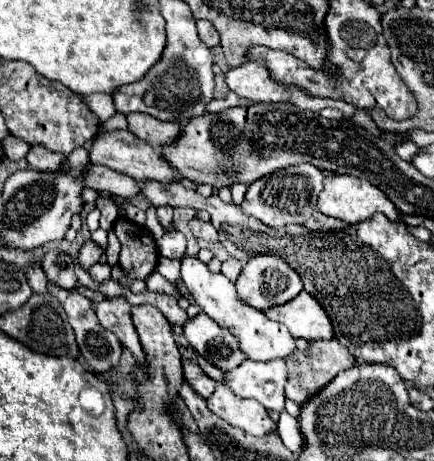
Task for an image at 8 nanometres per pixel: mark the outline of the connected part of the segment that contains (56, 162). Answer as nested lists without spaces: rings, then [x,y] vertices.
[[[32,146],[32,168],[36,170],[56,170],[66,156],[58,152],[50,152],[42,146]]]

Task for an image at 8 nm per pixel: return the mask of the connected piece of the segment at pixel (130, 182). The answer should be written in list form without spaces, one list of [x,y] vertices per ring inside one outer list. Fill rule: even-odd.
[[[90,166],[90,176],[86,176],[86,186],[100,190],[100,192],[108,192],[112,196],[118,198],[134,198],[140,196],[140,182],[136,182],[134,178],[116,172],[108,166]]]

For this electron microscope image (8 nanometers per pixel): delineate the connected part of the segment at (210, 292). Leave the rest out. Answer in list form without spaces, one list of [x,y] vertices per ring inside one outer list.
[[[182,256],[182,282],[186,284],[188,292],[194,296],[202,312],[206,312],[214,322],[218,322],[220,326],[228,328],[234,334],[234,338],[238,340],[238,346],[242,348],[248,360],[268,362],[274,358],[286,358],[290,356],[290,352],[296,350],[294,338],[290,336],[284,324],[272,322],[266,318],[264,312],[254,312],[254,308],[250,308],[248,304],[242,304],[242,300],[238,300],[234,284],[224,274],[212,274],[208,266],[198,258]]]

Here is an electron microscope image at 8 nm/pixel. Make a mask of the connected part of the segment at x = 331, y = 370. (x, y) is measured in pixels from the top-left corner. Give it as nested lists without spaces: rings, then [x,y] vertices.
[[[318,340],[310,342],[310,350],[304,354],[296,350],[288,358],[288,382],[286,382],[286,396],[296,404],[306,404],[314,394],[318,394],[338,372],[348,370],[356,364],[354,356],[344,348],[338,340]]]

